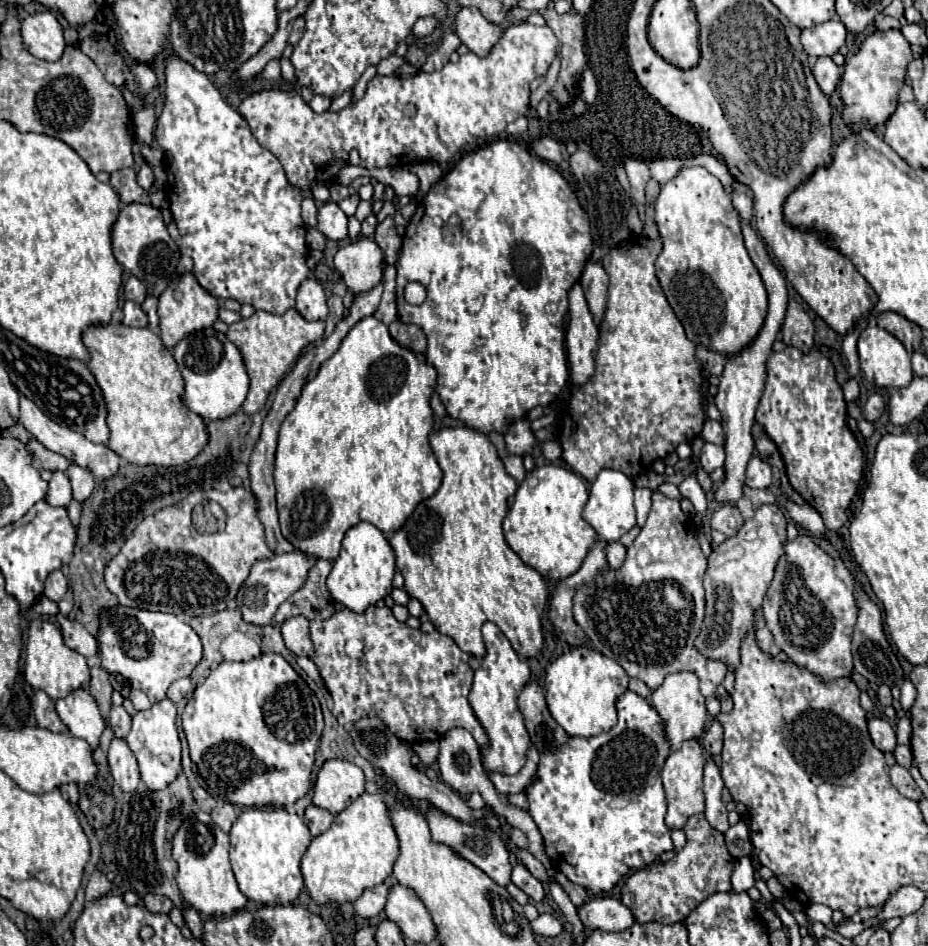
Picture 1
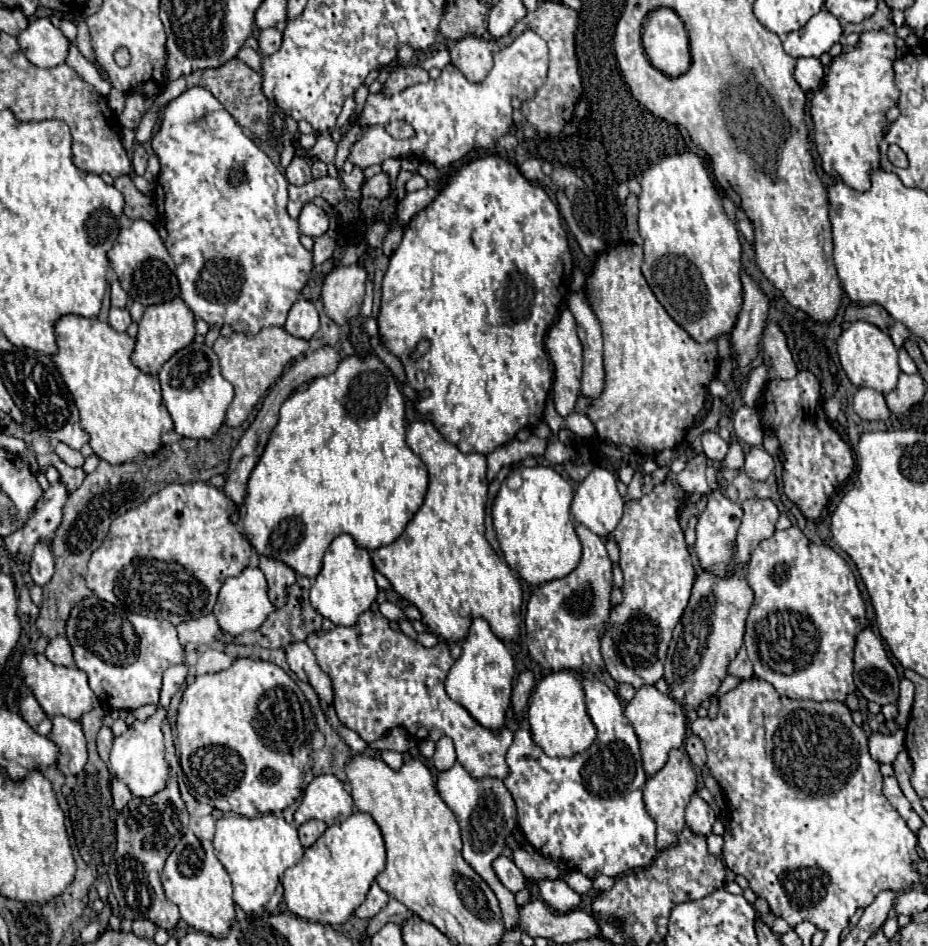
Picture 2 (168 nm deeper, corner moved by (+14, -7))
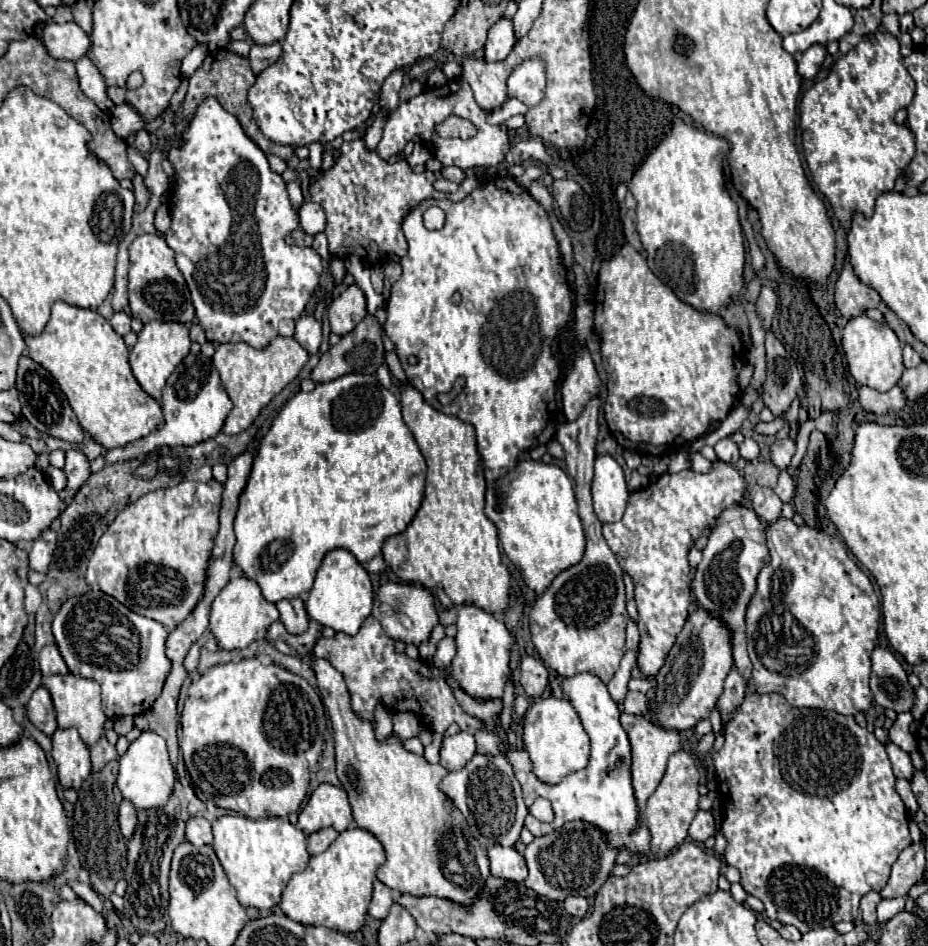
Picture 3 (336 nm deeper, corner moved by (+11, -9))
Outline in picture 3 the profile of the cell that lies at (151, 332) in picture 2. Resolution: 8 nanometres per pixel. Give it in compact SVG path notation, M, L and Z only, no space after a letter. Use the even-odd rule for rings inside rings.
M152 320L146 322L142 332L138 334L136 346L130 350L130 366L140 382L140 386L154 398L160 398L160 392L168 380L168 376L174 372L174 368L190 354L190 330L188 324L182 322L162 322L162 320Z

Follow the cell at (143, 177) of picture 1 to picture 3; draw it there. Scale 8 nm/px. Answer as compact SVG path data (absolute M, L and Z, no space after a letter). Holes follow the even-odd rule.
M138 132L138 134L134 136L134 146L136 146L136 148L138 148L138 152L142 152L142 154L150 152L150 150L152 150L150 134L148 134L148 132Z

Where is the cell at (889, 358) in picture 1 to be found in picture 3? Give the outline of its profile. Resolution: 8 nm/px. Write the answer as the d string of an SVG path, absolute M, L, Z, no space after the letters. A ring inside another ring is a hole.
M868 316L852 318L842 330L842 348L848 360L850 374L862 386L870 386L880 392L888 392L898 384L904 364L902 364L902 344L890 326L884 326Z

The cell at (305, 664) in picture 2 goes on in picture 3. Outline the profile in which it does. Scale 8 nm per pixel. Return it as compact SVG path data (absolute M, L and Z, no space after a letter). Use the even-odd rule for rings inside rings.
M312 658L310 666L332 720L336 734L336 770L348 792L354 820L360 828L372 832L386 850L386 862L376 872L378 880L400 894L436 896L460 906L472 906L486 884L486 876L490 876L488 856L480 850L476 840L472 840L464 824L466 820L438 790L448 770L440 764L428 764L424 756L406 752L402 740L394 734L378 742L374 738L374 726L360 720L350 710L342 674L324 658Z

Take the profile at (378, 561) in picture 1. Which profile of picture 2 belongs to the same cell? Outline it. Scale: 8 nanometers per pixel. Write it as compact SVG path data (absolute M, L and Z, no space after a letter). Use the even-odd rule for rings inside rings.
M349 534L337 536L327 548L323 568L311 584L311 606L335 626L355 626L359 614L369 610L369 606L375 602L375 596L377 584L373 578L373 564L369 552L357 548Z

